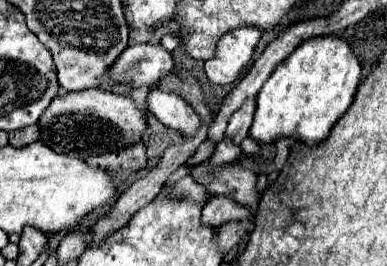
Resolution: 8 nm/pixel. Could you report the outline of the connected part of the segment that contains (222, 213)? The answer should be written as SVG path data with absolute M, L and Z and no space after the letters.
M215 195L201 211L201 223L205 227L215 227L215 229L227 221L243 221L243 219L253 221L249 209L241 207L231 197L225 195Z

